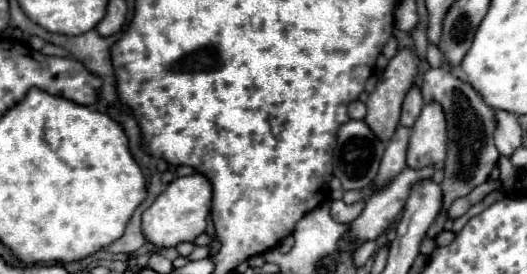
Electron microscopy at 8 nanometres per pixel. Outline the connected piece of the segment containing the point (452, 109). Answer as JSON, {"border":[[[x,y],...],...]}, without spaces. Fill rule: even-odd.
{"border":[[[437,67],[429,69],[423,79],[421,87],[425,103],[429,101],[439,101],[445,109],[447,115],[447,129],[449,129],[449,149],[447,149],[447,159],[443,161],[443,171],[445,179],[441,183],[443,189],[443,211],[435,219],[435,223],[429,227],[427,237],[435,239],[443,229],[447,221],[447,209],[451,201],[465,197],[469,191],[473,191],[477,185],[487,181],[487,175],[495,167],[499,159],[499,151],[495,149],[493,143],[493,131],[495,131],[495,115],[493,109],[481,99],[481,95],[463,79],[453,75],[447,67]]]}

